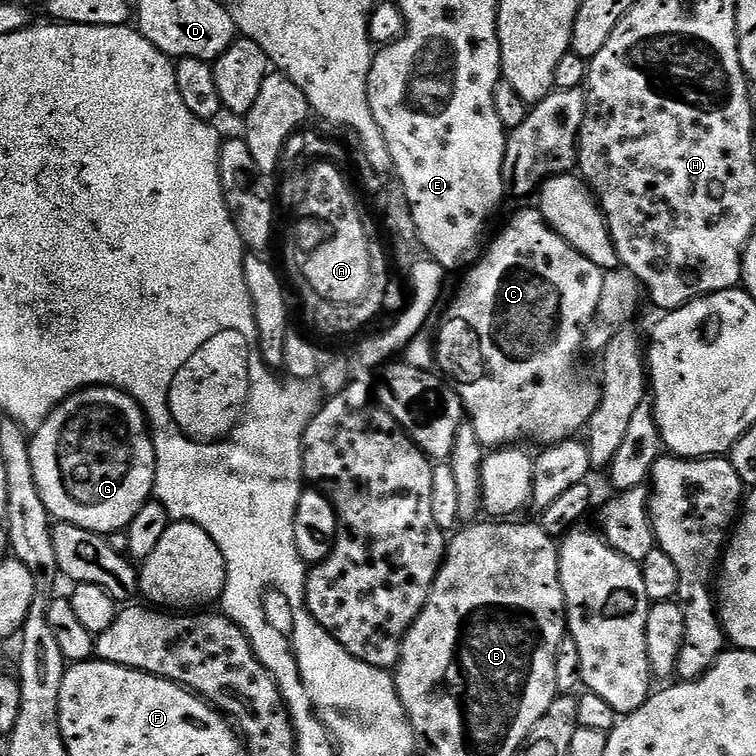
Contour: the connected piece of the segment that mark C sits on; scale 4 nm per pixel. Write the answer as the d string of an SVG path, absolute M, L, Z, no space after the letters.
M535 207L524 208L500 233L496 241L483 249L482 255L467 269L468 277L456 296L456 301L448 308L448 317L440 324L439 334L435 337L435 363L439 371L454 385L456 393L464 402L464 411L467 419L474 426L478 438L484 443L485 449L495 450L505 446L516 446L520 440L537 440L540 446L551 446L560 444L563 440L571 440L577 434L583 433L588 427L594 410L598 410L600 401L599 383L587 380L582 373L576 369L576 351L584 348L584 331L594 318L594 310L598 310L598 298L602 298L602 278L605 271L594 262L584 257L582 253L564 240L544 220L543 214Z

